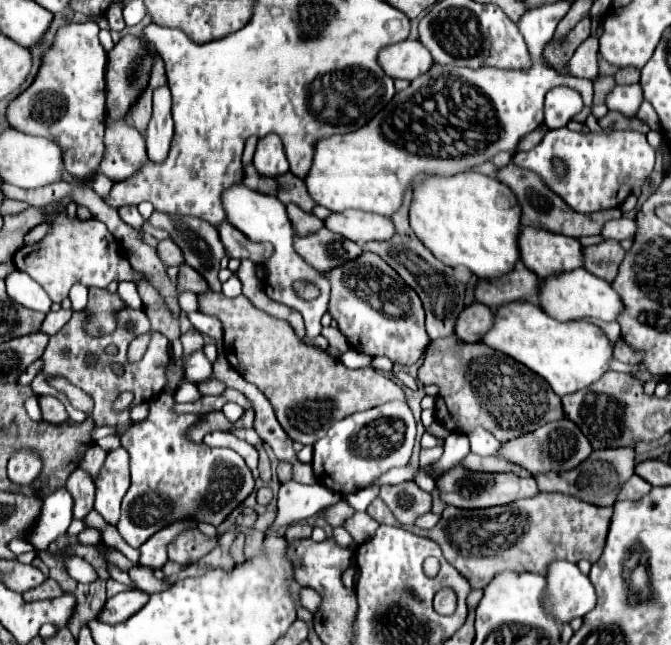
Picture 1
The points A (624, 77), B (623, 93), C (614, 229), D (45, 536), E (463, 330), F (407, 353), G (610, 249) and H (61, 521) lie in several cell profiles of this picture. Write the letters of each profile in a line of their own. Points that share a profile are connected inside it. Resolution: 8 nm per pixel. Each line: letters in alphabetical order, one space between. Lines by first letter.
A
B
C
D H
E
F
G

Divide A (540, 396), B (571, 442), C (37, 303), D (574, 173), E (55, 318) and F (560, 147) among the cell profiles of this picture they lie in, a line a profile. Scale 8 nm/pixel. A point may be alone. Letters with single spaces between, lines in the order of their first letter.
A
B
C
D F
E

